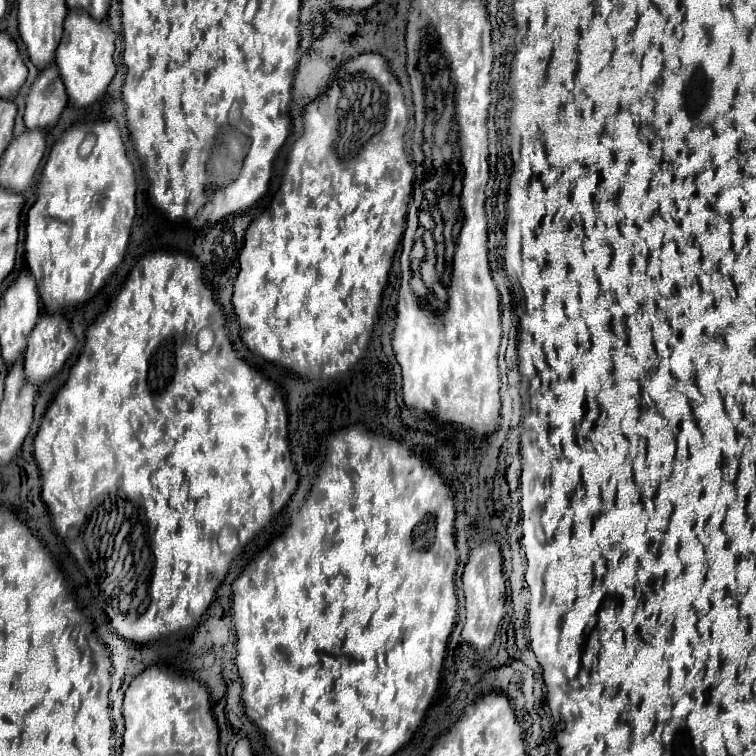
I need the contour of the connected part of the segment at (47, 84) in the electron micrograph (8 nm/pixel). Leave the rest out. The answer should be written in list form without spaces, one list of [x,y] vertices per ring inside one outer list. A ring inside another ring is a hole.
[[[48,65],[40,69],[36,81],[32,83],[26,95],[26,109],[24,109],[24,123],[28,129],[44,129],[52,127],[60,113],[64,111],[68,101],[64,81],[58,73],[56,65]]]

